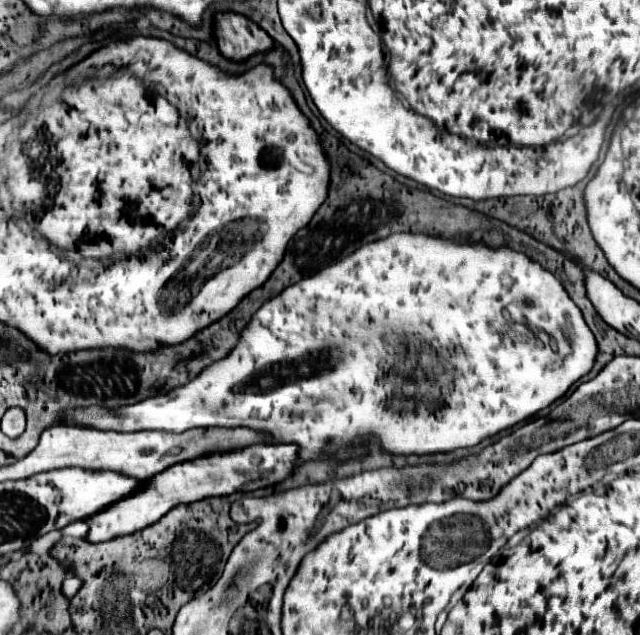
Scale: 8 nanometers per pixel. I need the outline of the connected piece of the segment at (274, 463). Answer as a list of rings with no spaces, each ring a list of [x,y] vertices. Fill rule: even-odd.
[[[252,444],[228,452],[212,452],[188,462],[178,462],[176,466],[170,466],[168,470],[162,470],[154,478],[148,478],[142,482],[140,490],[134,494],[120,498],[112,504],[108,504],[104,510],[92,514],[86,518],[88,522],[88,542],[106,542],[116,536],[134,534],[136,530],[156,522],[160,516],[164,516],[172,506],[184,504],[184,502],[196,502],[200,498],[208,496],[224,496],[232,492],[252,492],[264,486],[272,486],[286,476],[290,476],[292,468],[296,466],[296,446],[292,444]]]

